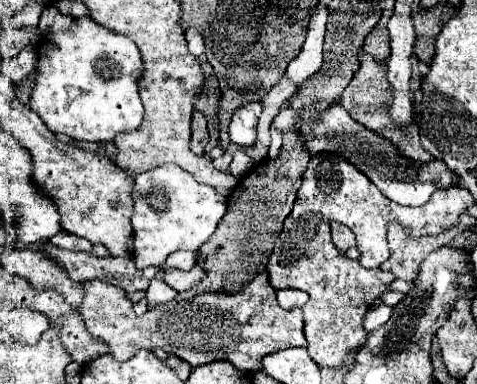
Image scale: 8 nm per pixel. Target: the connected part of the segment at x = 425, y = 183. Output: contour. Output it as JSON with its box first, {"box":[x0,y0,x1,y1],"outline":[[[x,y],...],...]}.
{"box":[272,102,458,206],"outline":[[[332,102],[318,120],[306,120],[302,122],[302,110],[294,108],[282,108],[276,118],[272,120],[272,126],[280,132],[296,132],[306,138],[306,148],[310,156],[320,152],[336,152],[342,158],[346,158],[352,166],[356,166],[362,174],[366,174],[378,190],[390,198],[396,204],[402,206],[422,206],[436,190],[448,190],[452,186],[458,186],[458,178],[442,160],[426,162],[426,166],[414,166],[414,162],[406,162],[402,158],[402,152],[382,138],[382,134],[374,134],[372,130],[366,130],[366,126],[360,126],[360,122],[354,122],[346,108],[342,108],[340,102]]]}

